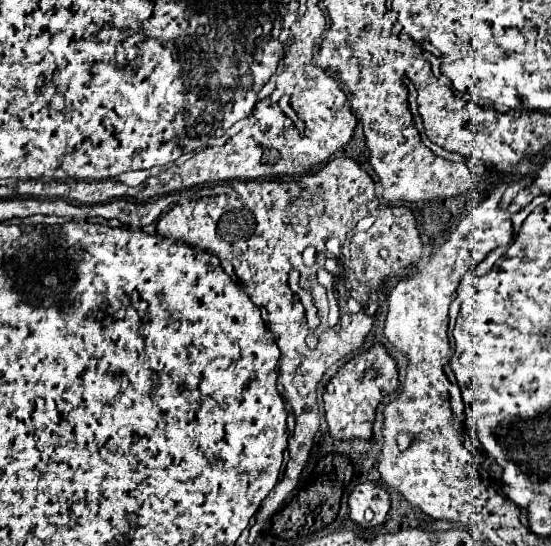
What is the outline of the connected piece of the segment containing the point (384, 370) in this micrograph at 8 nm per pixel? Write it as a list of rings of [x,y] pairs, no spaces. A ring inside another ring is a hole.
[[[376,343],[370,351],[354,357],[344,367],[338,369],[338,373],[330,379],[324,391],[324,411],[328,421],[328,431],[338,441],[350,441],[350,439],[370,439],[372,437],[372,425],[376,419],[376,409],[380,401],[394,393],[398,389],[398,369],[396,361],[388,355],[388,351]],[[372,369],[376,371],[376,377],[366,379],[364,373]]]

